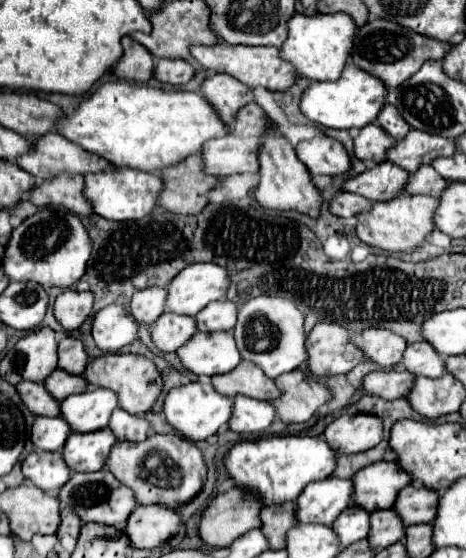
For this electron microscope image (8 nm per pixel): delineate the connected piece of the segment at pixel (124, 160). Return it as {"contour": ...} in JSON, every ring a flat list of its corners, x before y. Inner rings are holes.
{"contour":[[105,82,101,84,87,100,83,100,73,112,65,112,57,120,57,132,67,140,79,144,87,152,93,152,107,160,113,166,129,166,145,172,159,172,165,166,177,164,177,160,187,158,189,154,201,152,201,146,215,136,223,136,227,126,215,116,213,108,203,100,199,92,185,90,161,90,143,84,129,82]]}

